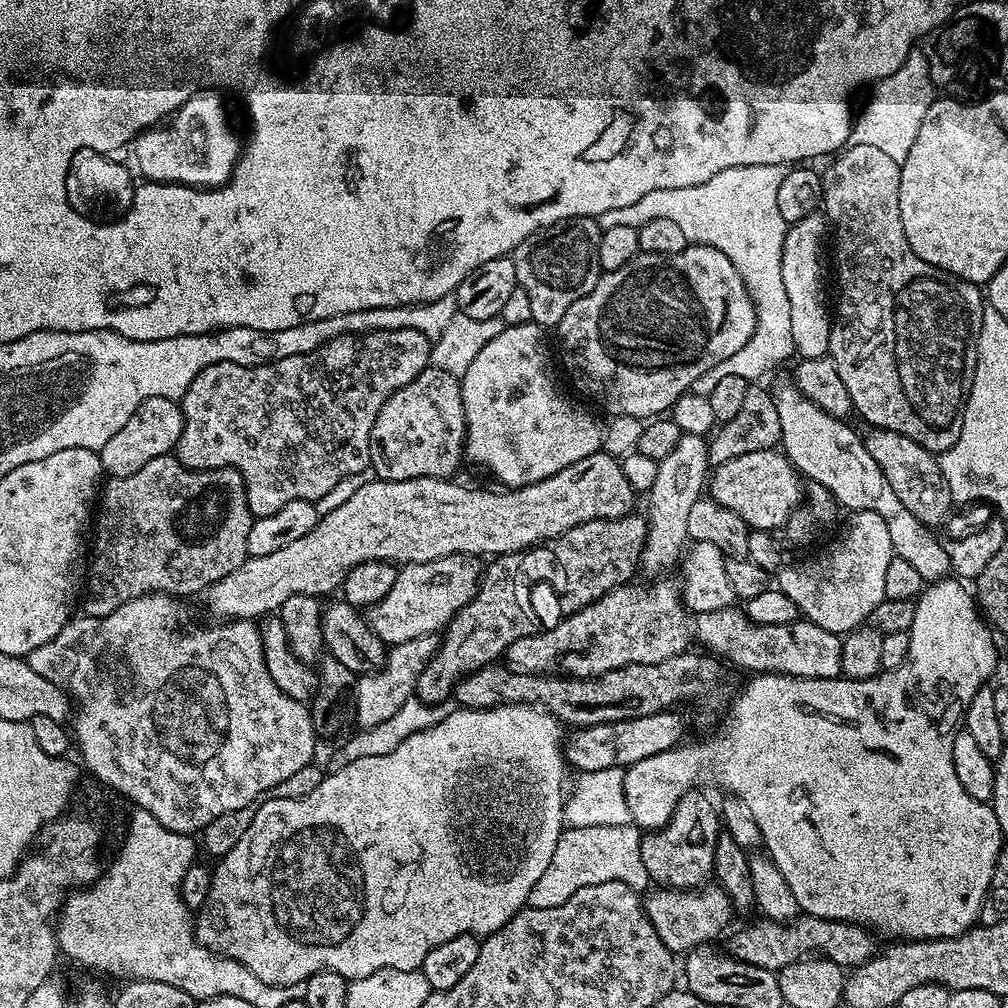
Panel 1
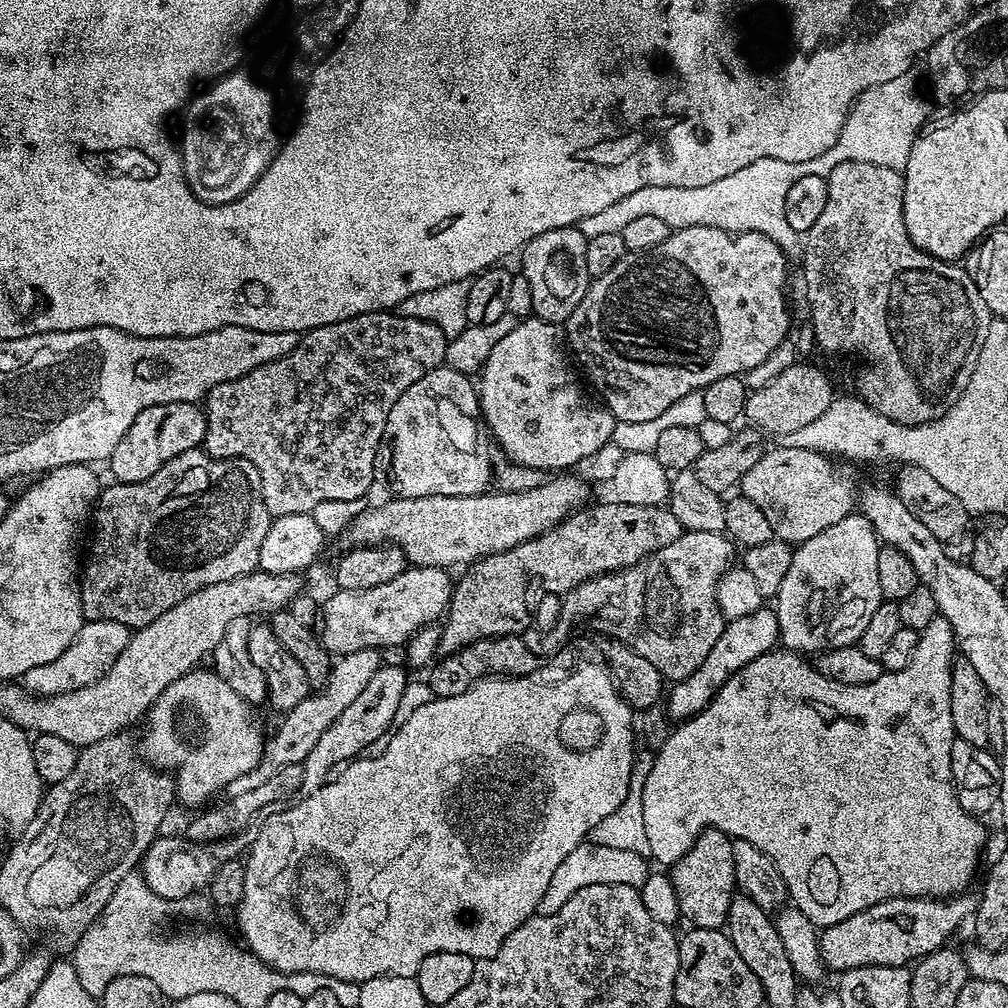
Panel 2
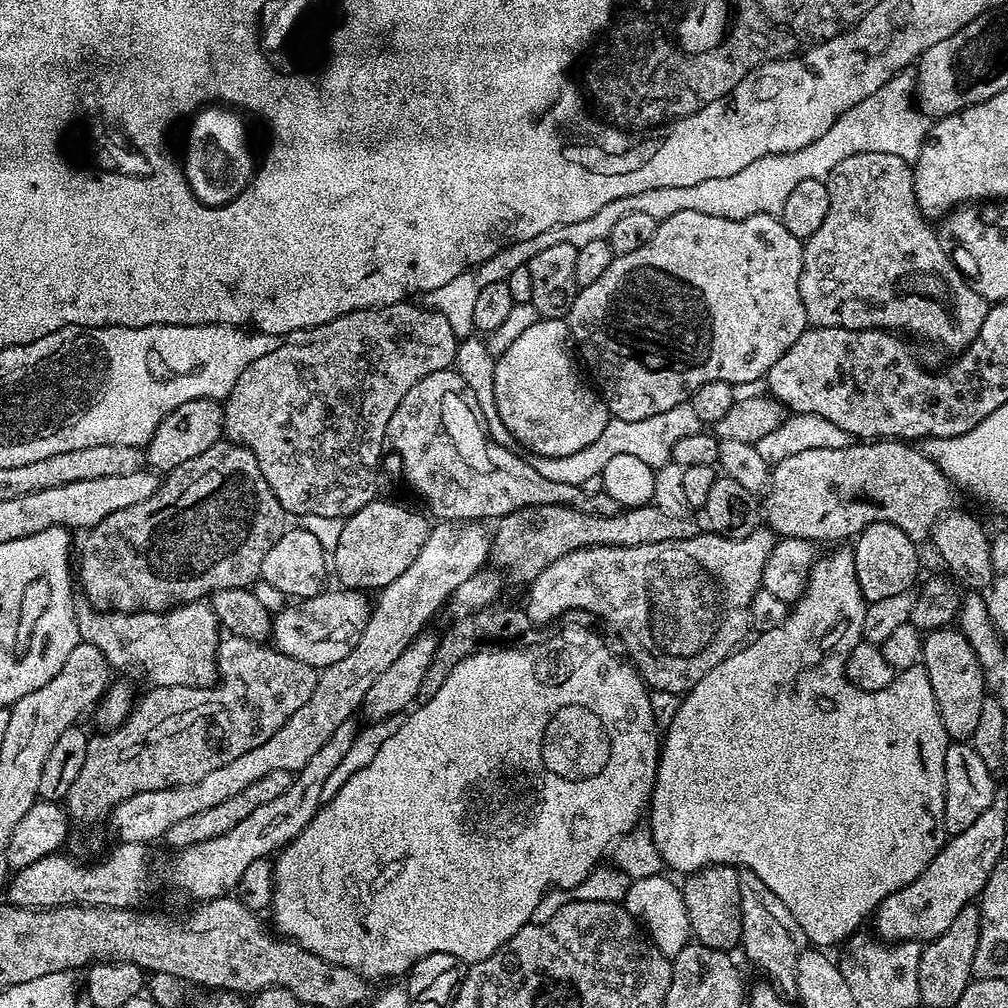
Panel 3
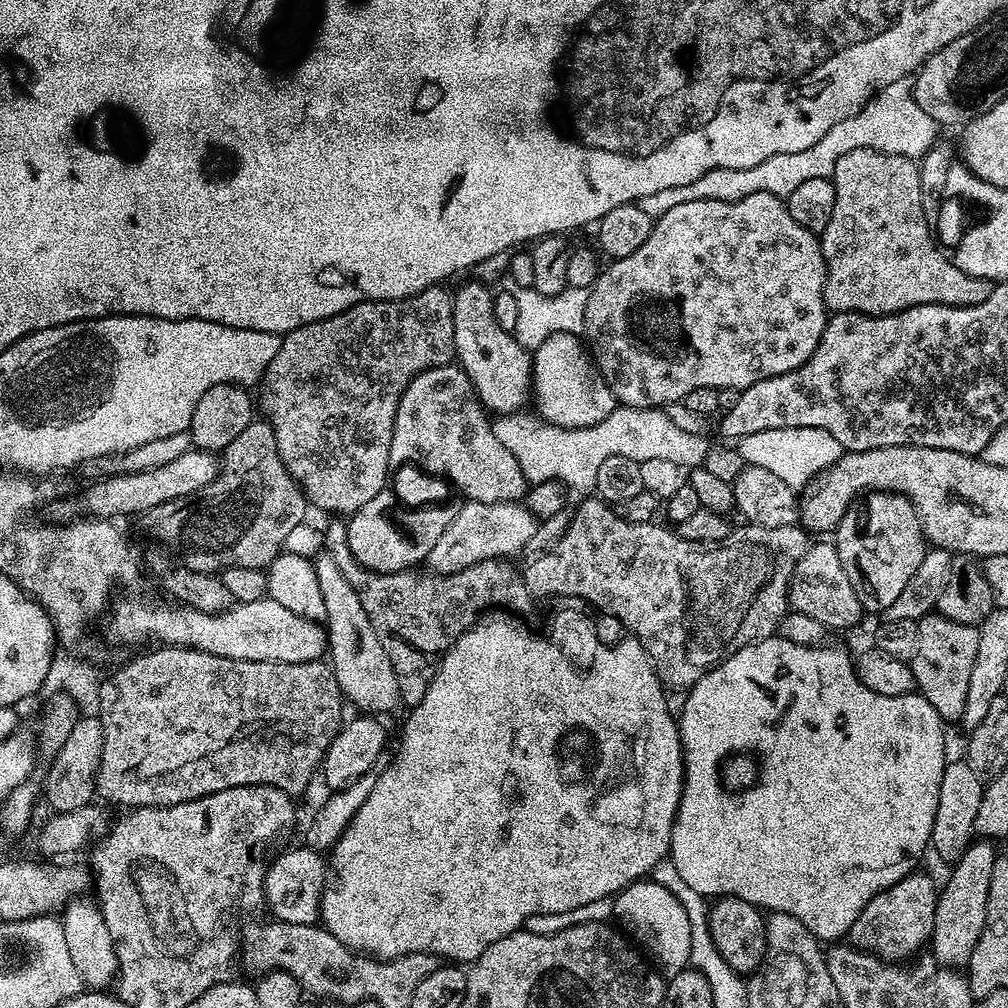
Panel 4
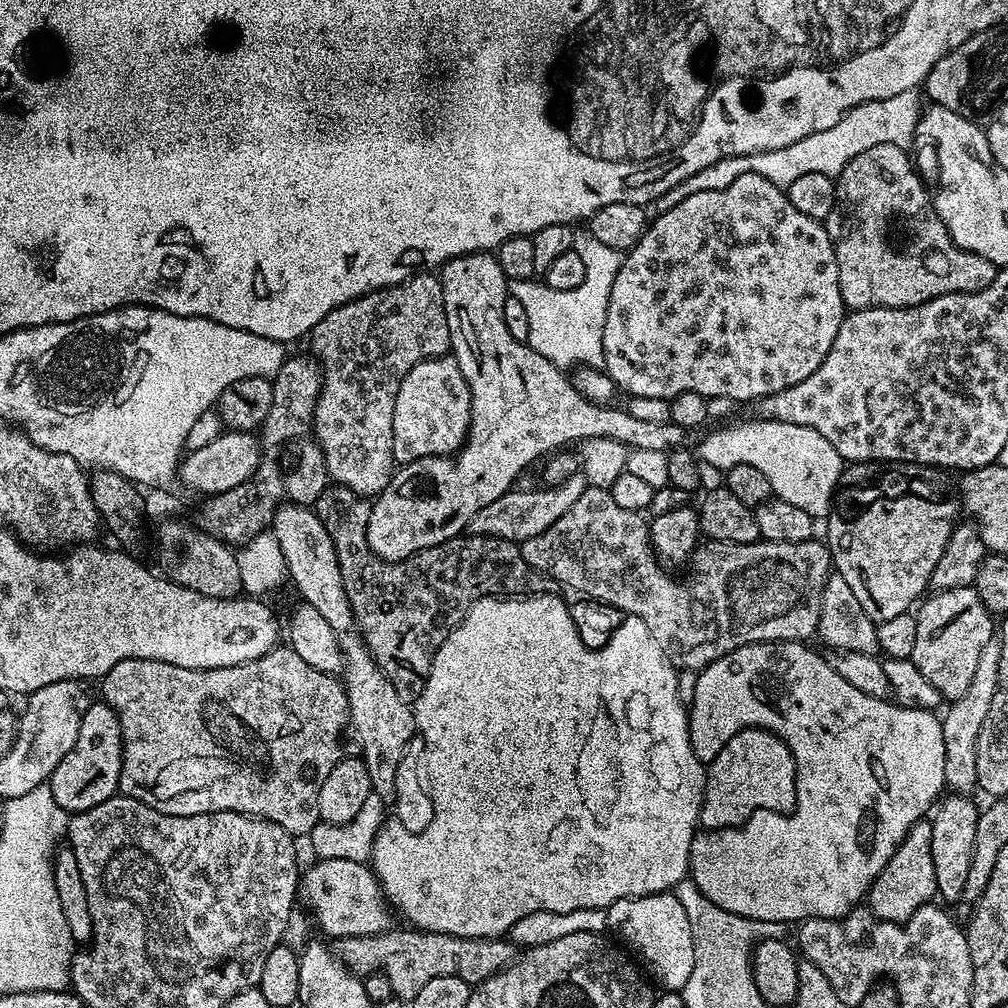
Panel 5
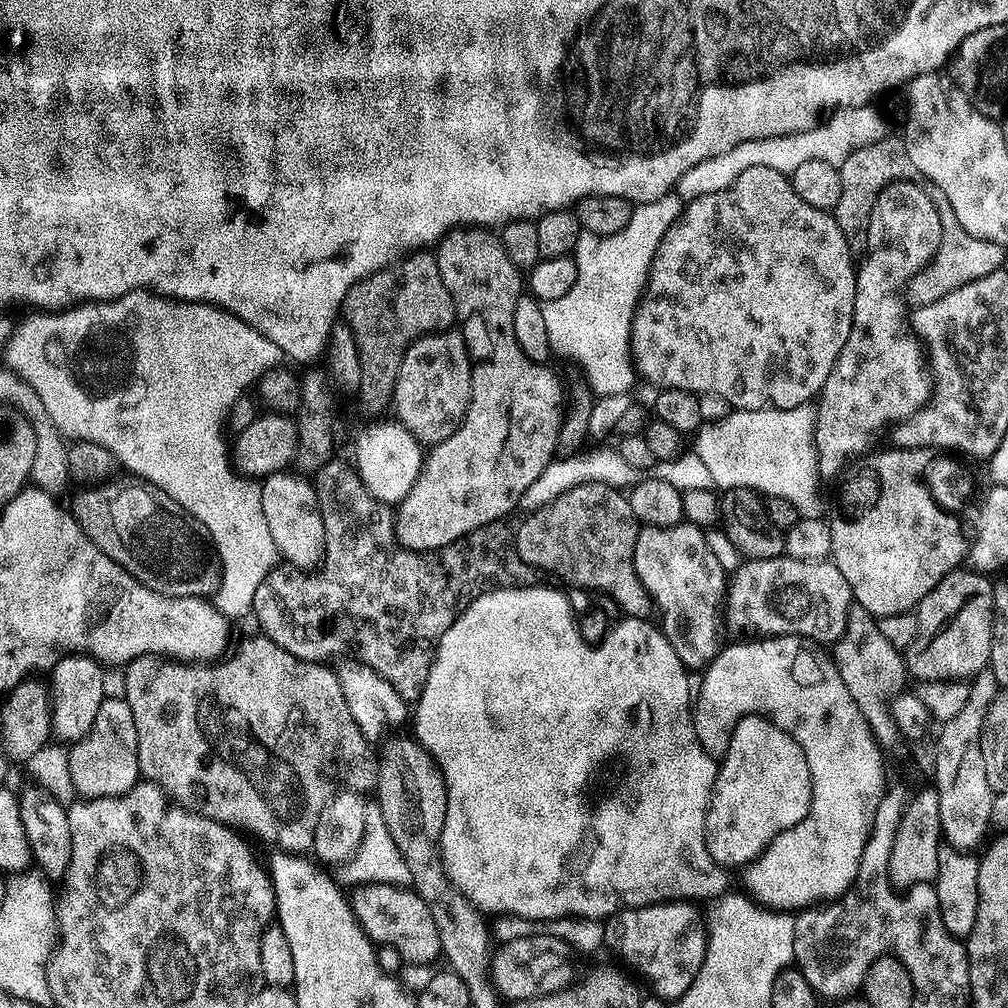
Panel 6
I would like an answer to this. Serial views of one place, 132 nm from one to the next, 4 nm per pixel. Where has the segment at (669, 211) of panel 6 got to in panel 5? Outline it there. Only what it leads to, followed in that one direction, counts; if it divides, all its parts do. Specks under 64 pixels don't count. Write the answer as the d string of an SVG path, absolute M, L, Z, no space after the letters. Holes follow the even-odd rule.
M588 236L586 242L588 265L586 282L582 282L582 286L574 290L554 290L540 278L508 282L510 295L518 298L528 316L530 334L526 343L561 370L572 370L577 366L600 370L604 366L602 326L606 326L606 306L610 302L614 278L618 278L622 254L610 250L610 246L598 242L593 236Z

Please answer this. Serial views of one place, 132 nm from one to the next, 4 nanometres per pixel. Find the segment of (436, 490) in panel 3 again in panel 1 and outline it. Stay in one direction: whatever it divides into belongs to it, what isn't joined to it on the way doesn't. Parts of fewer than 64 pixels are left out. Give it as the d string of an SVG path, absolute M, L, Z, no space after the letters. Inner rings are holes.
M424 368L418 378L399 388L382 406L370 430L371 471L376 471L373 473L381 480L455 477L460 456L462 460L465 455L467 431L460 380L446 374L446 370Z

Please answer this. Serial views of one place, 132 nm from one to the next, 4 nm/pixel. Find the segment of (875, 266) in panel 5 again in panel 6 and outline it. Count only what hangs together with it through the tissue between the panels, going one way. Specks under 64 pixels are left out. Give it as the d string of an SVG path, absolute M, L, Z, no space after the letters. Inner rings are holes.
M885 138L870 146L862 146L862 150L854 150L854 154L846 158L846 162L838 165L842 174L842 195L838 198L834 215L846 242L856 250L863 245L867 237L868 219L872 213L875 193L899 180L908 180L926 190L942 222L942 242L931 262L921 272L914 274L914 278L908 280L906 300L912 306L938 302L938 298L946 298L950 290L958 290L958 286L966 286L970 282L978 282L978 278L986 278L986 274L994 274L994 270L1006 263L1006 250L994 242L986 242L974 238L974 234L966 234L966 230L962 230L962 222L954 218L954 206L950 206L950 198L946 198L946 194L942 194L942 190L938 190L934 182L927 180L918 170L918 166L914 166L914 162L910 162L910 154L906 154L903 139L892 139Z

